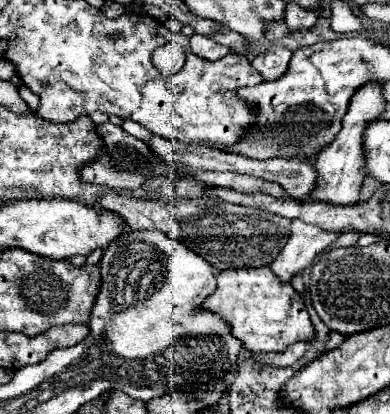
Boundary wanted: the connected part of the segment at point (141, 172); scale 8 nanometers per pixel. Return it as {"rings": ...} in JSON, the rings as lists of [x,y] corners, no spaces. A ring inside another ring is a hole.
{"rings":[[[106,122],[106,124],[96,126],[96,132],[102,138],[102,148],[94,162],[80,168],[80,182],[104,186],[104,188],[110,188],[116,192],[122,192],[122,190],[136,192],[144,186],[144,182],[148,178],[156,178],[156,176],[168,174],[168,170],[172,170],[168,164],[164,164],[164,160],[160,156],[156,156],[156,152],[152,152],[152,148],[148,144],[144,144],[144,140],[134,138],[120,126]]]}

